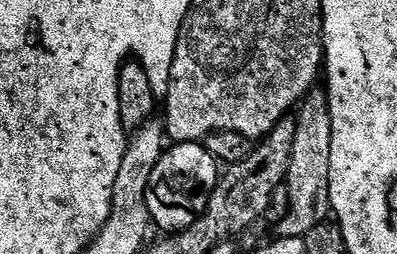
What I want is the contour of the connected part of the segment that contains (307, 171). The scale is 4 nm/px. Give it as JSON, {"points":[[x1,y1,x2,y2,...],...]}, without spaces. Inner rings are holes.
{"points":[[313,88,300,102,295,114,294,151,290,151,290,167,286,186,289,195,289,209,282,220,274,225,281,237,304,237,314,227,329,220,330,203,330,115,328,95,323,88]]}

